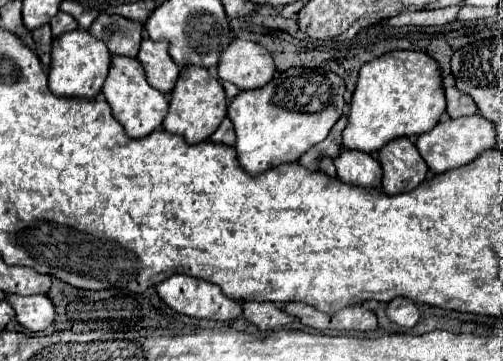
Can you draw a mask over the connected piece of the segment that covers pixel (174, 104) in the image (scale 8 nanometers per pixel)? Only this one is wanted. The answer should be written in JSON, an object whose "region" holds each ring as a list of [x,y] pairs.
{"region":[[[197,65],[181,67],[175,89],[171,91],[169,113],[163,121],[163,129],[185,137],[187,143],[201,143],[201,141],[207,141],[217,131],[225,115],[227,115],[227,97],[221,81],[213,77],[207,69],[201,69]]]}

